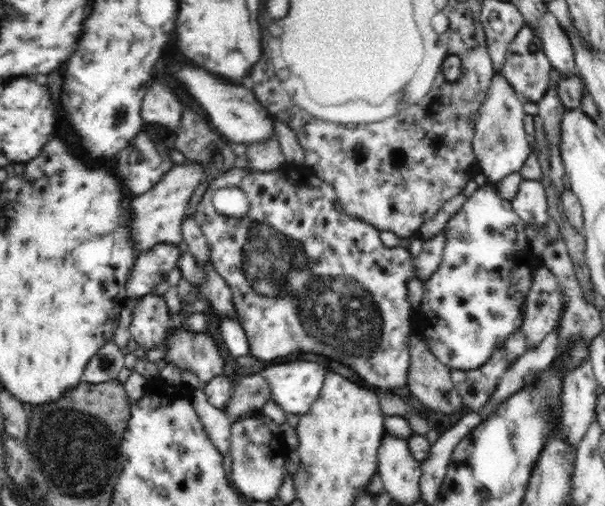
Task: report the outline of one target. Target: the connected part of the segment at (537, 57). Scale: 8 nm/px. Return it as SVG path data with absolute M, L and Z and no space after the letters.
M525 23L524 27L516 34L510 42L506 59L500 74L504 76L514 92L519 97L524 97L530 102L538 103L548 92L550 81L550 71L552 69L549 59L543 50L542 42L539 41L535 31Z

